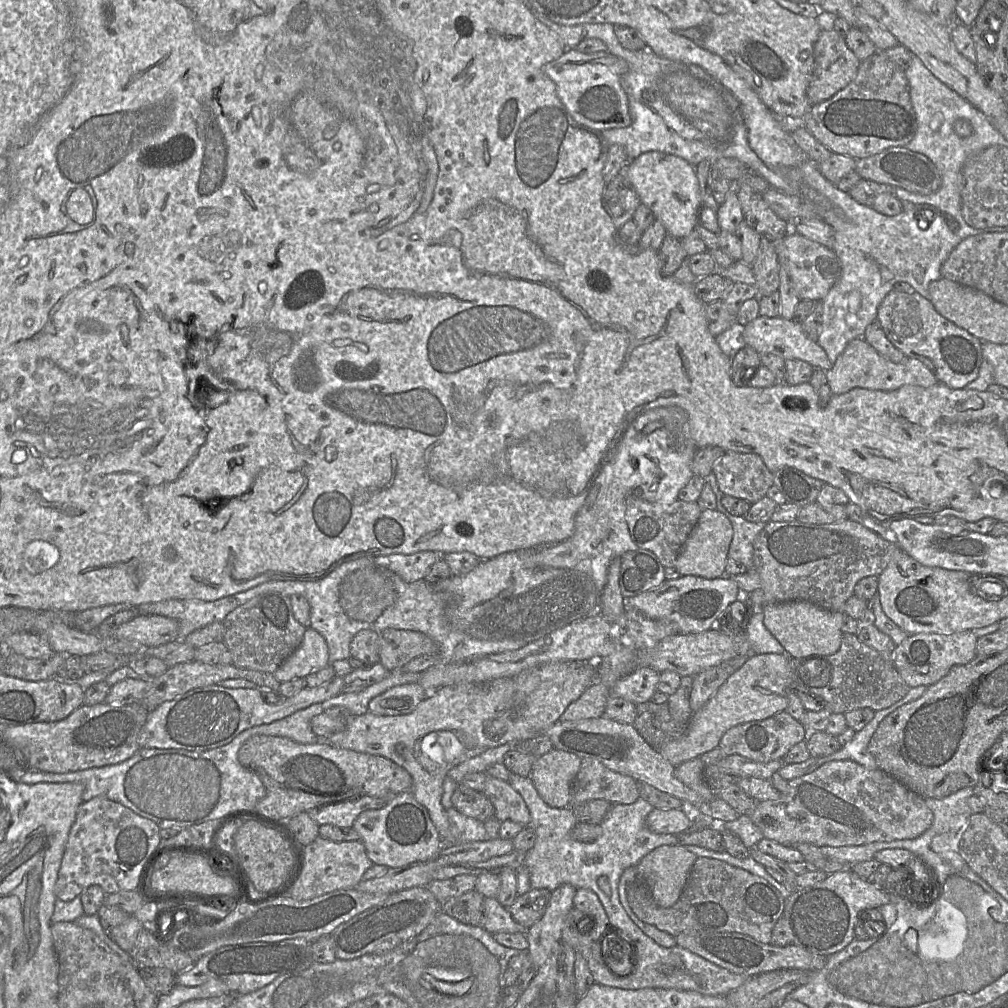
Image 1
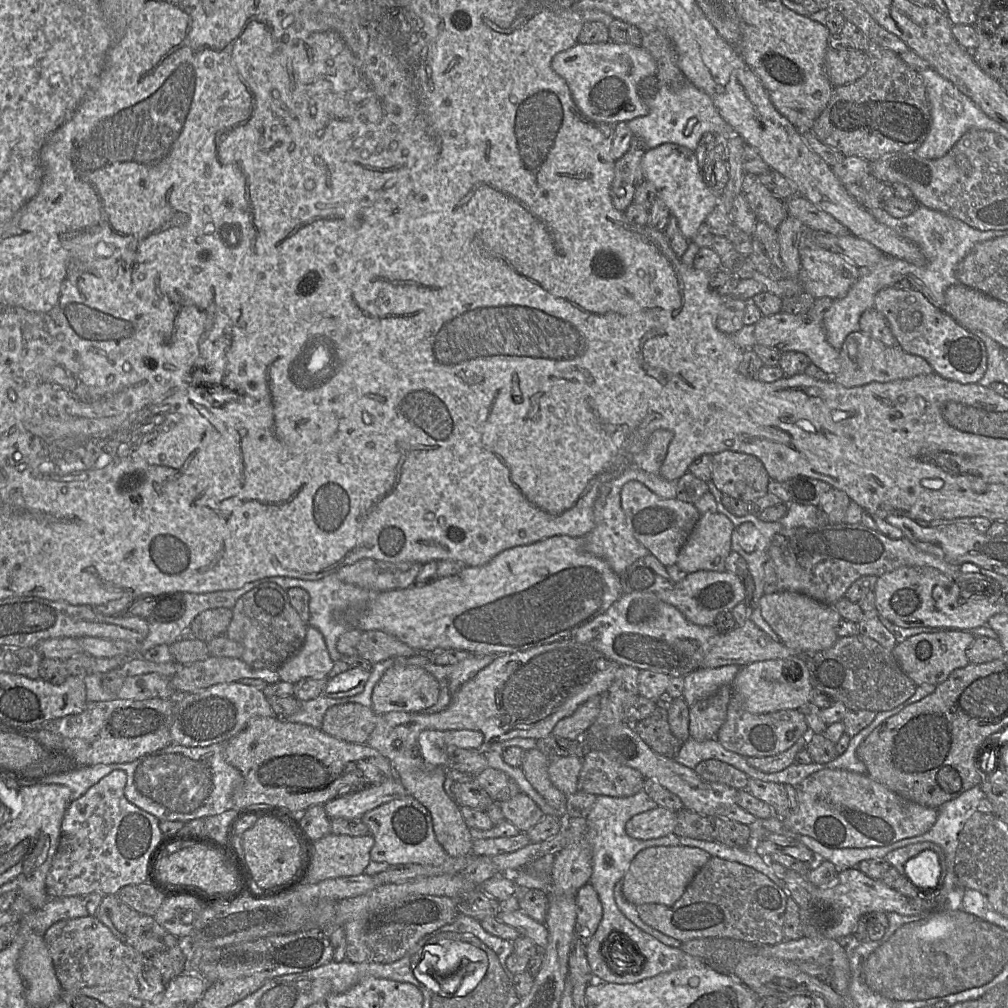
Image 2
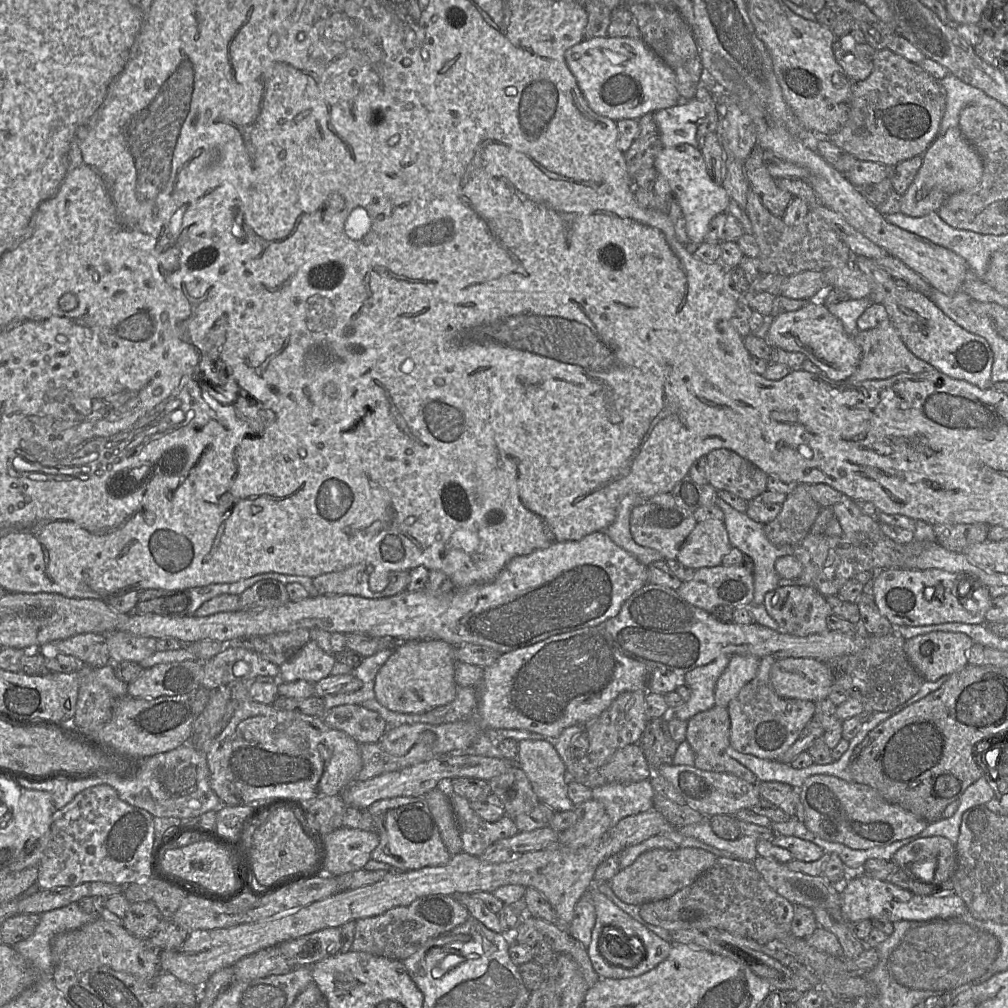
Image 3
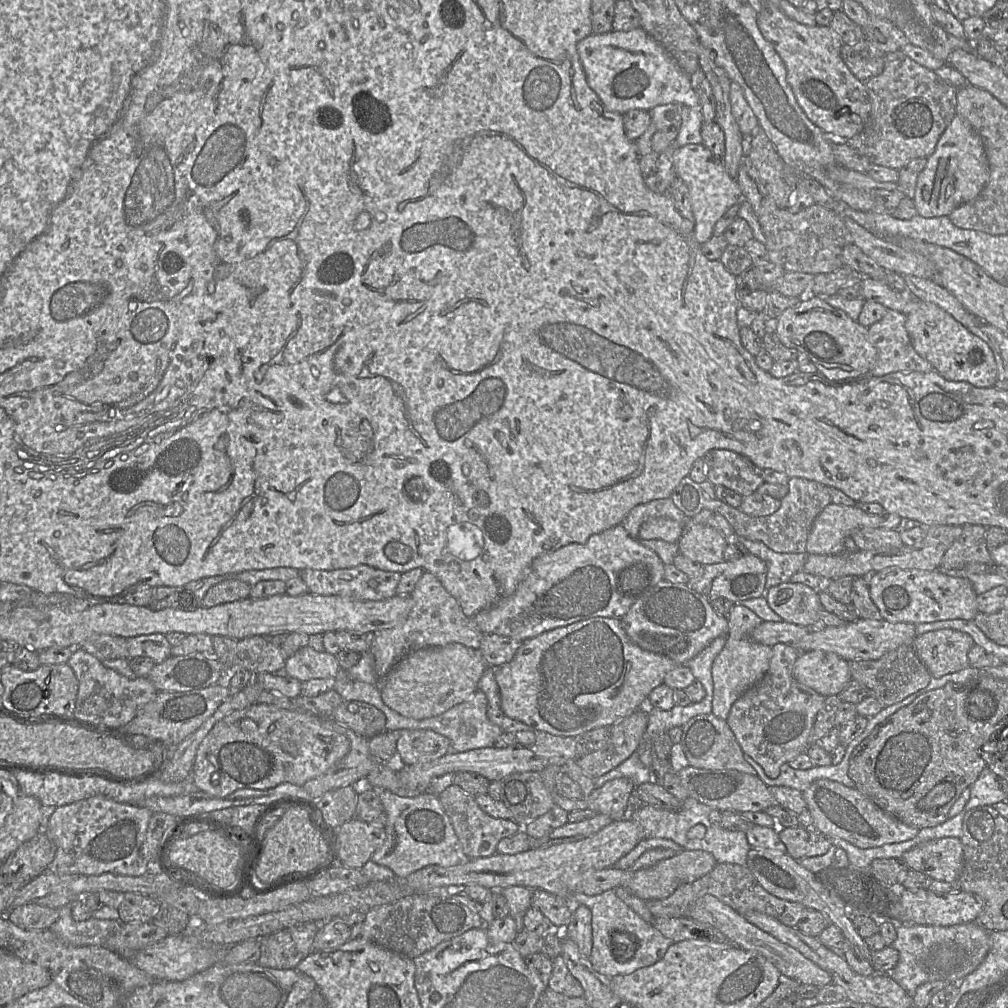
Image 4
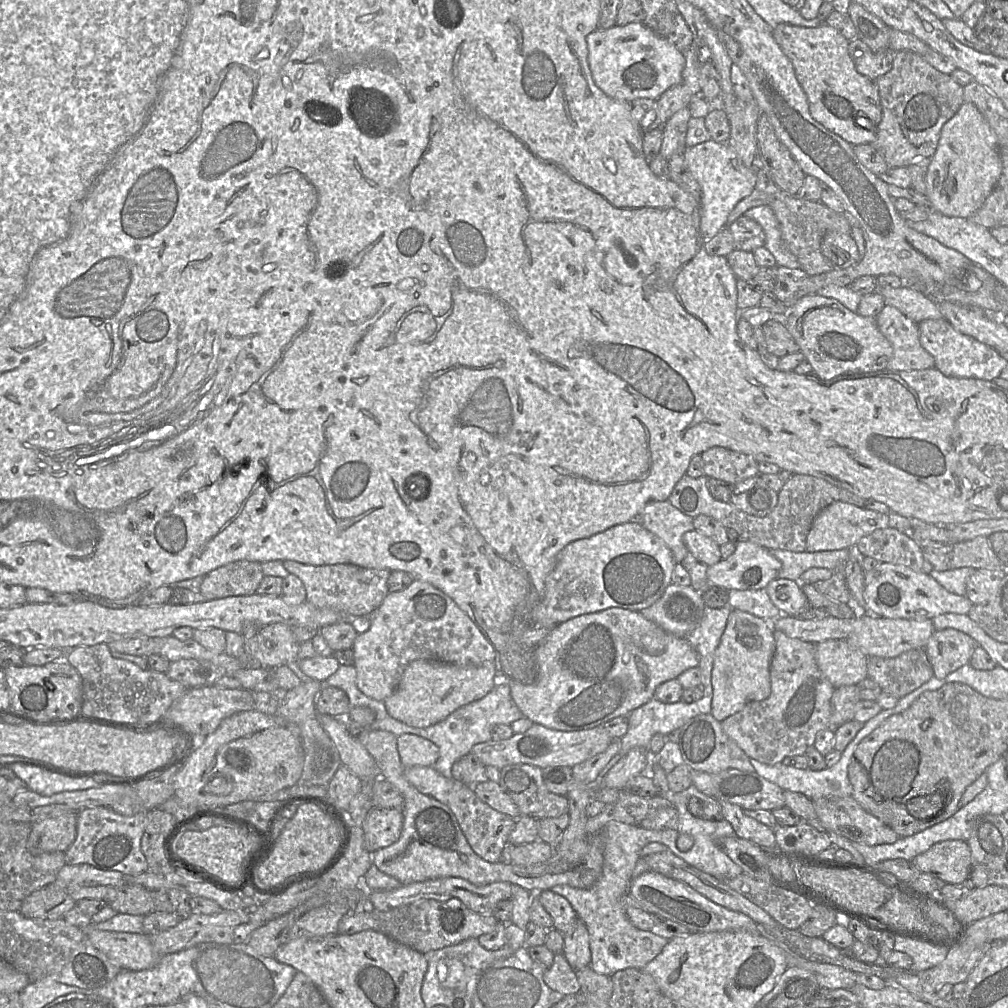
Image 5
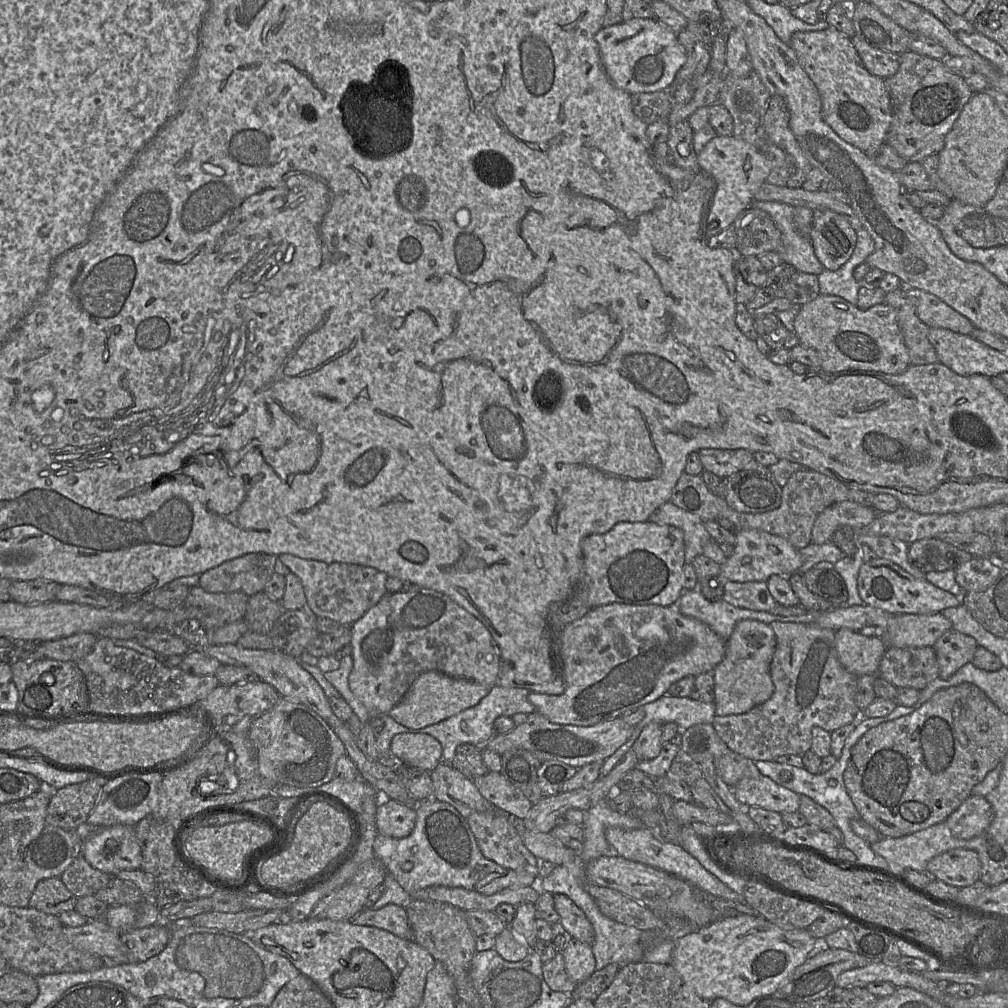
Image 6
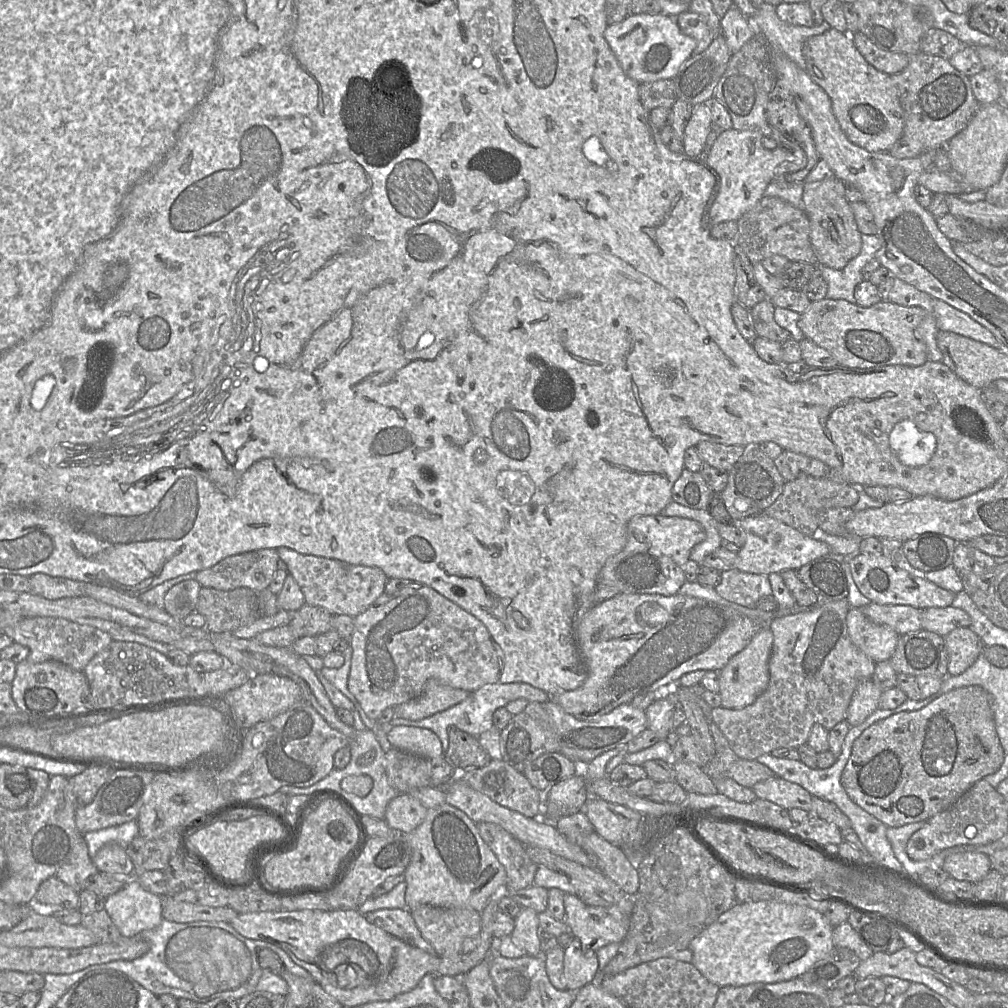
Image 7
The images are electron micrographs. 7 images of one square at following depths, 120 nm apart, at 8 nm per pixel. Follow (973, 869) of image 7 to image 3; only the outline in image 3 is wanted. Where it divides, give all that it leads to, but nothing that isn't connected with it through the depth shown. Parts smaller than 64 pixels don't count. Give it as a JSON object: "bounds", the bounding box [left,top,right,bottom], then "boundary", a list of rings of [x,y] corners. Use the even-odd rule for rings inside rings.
{"bounds":[894,836,957,883],"boundary":[[[942,836],[917,839],[901,847],[894,855],[896,865],[912,875],[915,862],[926,858],[935,858],[936,871],[932,883],[951,881],[957,868],[956,845]]]}

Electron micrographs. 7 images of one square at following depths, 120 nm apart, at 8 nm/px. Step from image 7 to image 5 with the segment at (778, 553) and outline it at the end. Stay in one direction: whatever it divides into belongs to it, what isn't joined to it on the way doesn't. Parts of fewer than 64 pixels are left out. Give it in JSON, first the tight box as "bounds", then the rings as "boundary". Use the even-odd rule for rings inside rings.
{"bounds":[708,541,781,591],"boundary":[[[750,541],[736,542],[734,553],[725,560],[708,566],[708,584],[729,591],[759,590],[777,578],[781,562],[769,549]]]}

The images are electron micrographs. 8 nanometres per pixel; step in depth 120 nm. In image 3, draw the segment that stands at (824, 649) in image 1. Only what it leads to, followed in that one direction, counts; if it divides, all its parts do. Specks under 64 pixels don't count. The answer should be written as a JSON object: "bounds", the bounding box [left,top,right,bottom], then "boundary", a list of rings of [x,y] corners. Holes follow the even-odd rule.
{"bounds":[763,584,832,636],"boundary":[[[802,584],[782,586],[766,593],[763,605],[769,616],[779,626],[778,632],[794,636],[808,636],[826,632],[828,629],[826,619],[832,614],[826,597],[810,586]]]}

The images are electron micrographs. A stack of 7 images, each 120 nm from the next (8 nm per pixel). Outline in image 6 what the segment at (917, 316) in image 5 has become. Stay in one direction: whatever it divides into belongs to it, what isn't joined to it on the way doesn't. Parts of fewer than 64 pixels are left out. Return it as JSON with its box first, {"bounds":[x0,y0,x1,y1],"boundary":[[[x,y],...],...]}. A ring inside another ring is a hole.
{"bounds":[905,288,974,335],"boundary":[[[906,288],[905,296],[919,319],[930,328],[949,329],[964,335],[971,335],[974,330],[969,319],[929,292]]]}

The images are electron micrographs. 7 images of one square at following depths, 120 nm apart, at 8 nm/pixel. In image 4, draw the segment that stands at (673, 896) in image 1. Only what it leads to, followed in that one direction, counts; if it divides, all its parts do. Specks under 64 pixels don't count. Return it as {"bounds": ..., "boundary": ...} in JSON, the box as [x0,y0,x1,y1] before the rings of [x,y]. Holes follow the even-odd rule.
{"bounds":[577,850,716,901],"boundary":[[[682,850],[671,858],[661,860],[650,867],[637,871],[621,870],[615,867],[595,871],[577,886],[577,892],[596,895],[606,890],[622,887],[644,901],[664,899],[670,896],[679,885],[693,882],[710,872],[716,864],[714,856],[709,852]]]}

